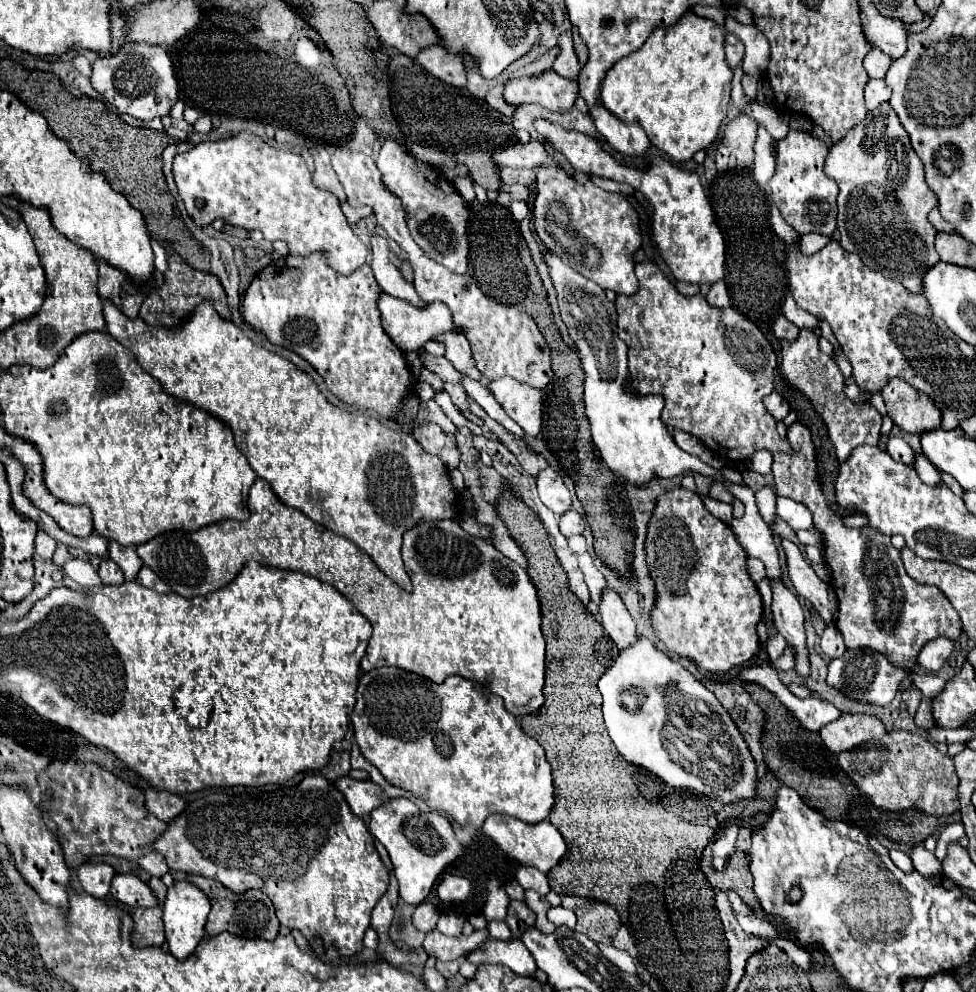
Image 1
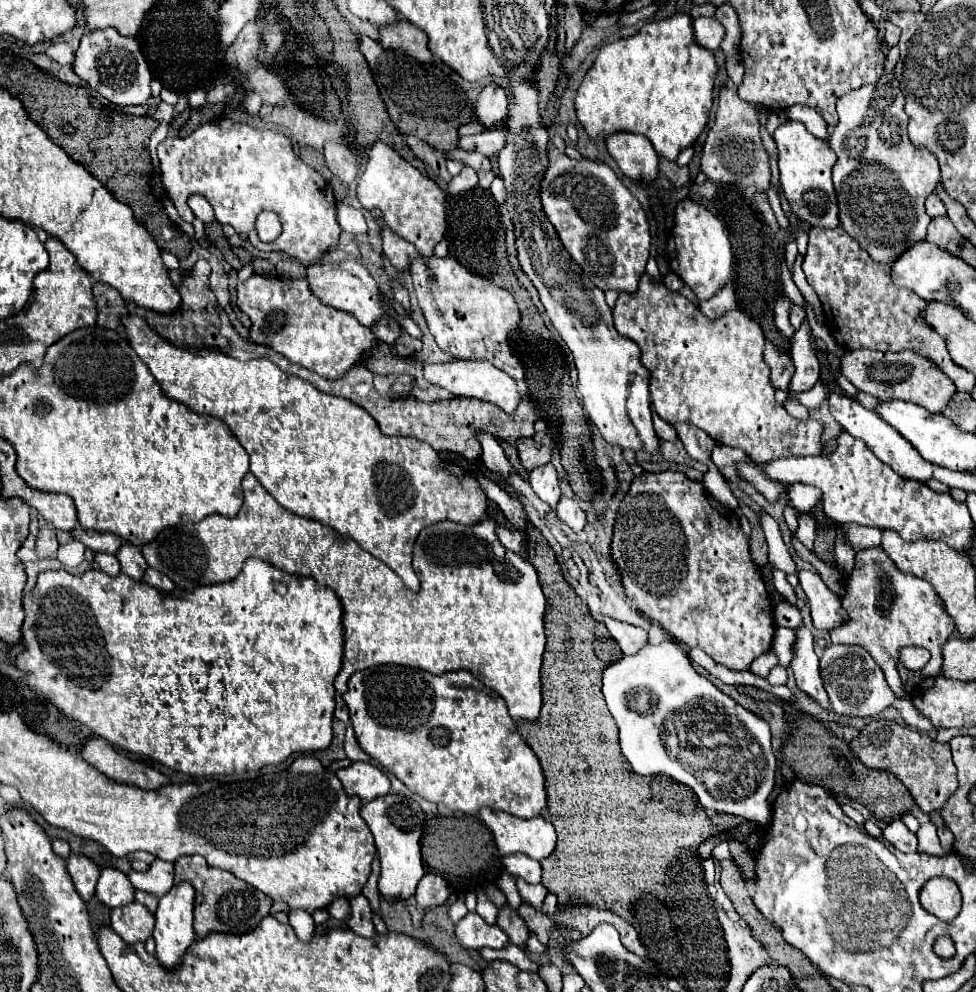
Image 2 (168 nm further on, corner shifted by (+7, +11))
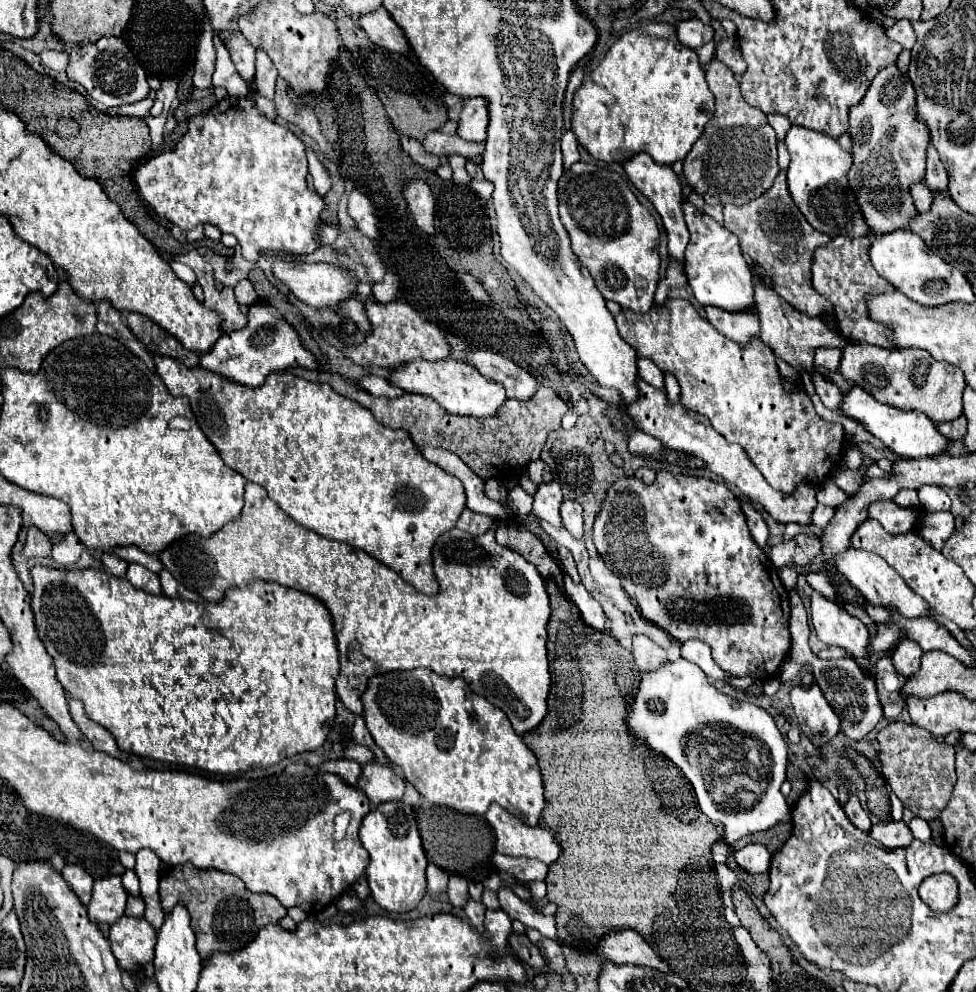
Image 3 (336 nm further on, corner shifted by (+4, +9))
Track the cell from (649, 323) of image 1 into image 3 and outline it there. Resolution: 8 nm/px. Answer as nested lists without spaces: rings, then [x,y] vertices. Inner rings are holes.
[[[667,298],[663,304],[653,304],[647,314],[621,310],[615,316],[615,322],[621,338],[637,350],[639,358],[649,358],[651,362],[657,364],[657,368],[663,374],[669,372],[677,378],[681,388],[679,396],[681,404],[709,418],[713,428],[727,442],[743,446],[749,458],[755,462],[759,472],[773,488],[781,492],[791,492],[799,482],[819,484],[831,474],[831,470],[837,464],[835,458],[839,456],[841,450],[843,428],[839,424],[831,424],[819,418],[805,390],[793,390],[791,394],[783,390],[775,356],[771,348],[767,348],[761,340],[749,340],[749,344],[737,344],[725,338],[705,318],[699,316],[699,312],[693,308],[689,300],[681,298],[677,300]]]

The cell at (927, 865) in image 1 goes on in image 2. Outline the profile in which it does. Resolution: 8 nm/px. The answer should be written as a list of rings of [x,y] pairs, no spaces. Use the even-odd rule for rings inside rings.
[[[892,820],[892,822],[884,824],[882,838],[886,842],[890,842],[900,852],[914,852],[916,850],[916,844],[918,844],[916,836],[900,820]]]

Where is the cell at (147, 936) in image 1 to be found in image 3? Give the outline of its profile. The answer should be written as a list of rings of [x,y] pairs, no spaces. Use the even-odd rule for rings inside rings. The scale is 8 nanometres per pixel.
[[[121,916],[109,930],[111,950],[119,966],[133,974],[137,966],[145,966],[147,962],[151,962],[155,950],[155,936],[155,928],[143,916]]]

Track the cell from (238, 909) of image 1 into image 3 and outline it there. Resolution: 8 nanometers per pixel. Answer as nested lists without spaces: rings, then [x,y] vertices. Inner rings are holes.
[[[193,864],[167,868],[159,882],[159,894],[165,912],[177,902],[185,904],[191,914],[191,928],[197,936],[197,952],[203,960],[213,952],[233,952],[247,946],[263,926],[275,924],[287,914],[287,908],[275,896],[253,894],[237,876],[219,870],[201,870]]]

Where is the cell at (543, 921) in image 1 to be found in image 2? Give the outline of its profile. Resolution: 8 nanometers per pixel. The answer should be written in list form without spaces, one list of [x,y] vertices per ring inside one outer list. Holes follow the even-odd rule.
[[[526,902],[518,908],[518,914],[520,914],[520,918],[526,922],[530,934],[536,934],[538,940],[546,946],[546,944],[548,944],[548,932],[550,932],[550,928],[554,926],[554,922],[552,922],[544,912],[534,910],[534,908],[528,906]]]

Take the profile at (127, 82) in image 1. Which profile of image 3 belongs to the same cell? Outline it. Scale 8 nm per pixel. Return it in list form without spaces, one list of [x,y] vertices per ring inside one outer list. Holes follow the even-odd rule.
[[[101,38],[99,42],[93,44],[83,44],[83,46],[73,46],[69,48],[71,62],[67,66],[67,76],[89,92],[91,98],[99,100],[101,104],[109,106],[123,106],[123,104],[133,104],[149,96],[149,84],[147,84],[147,74],[139,66],[137,58],[129,50],[129,46],[121,38]]]

